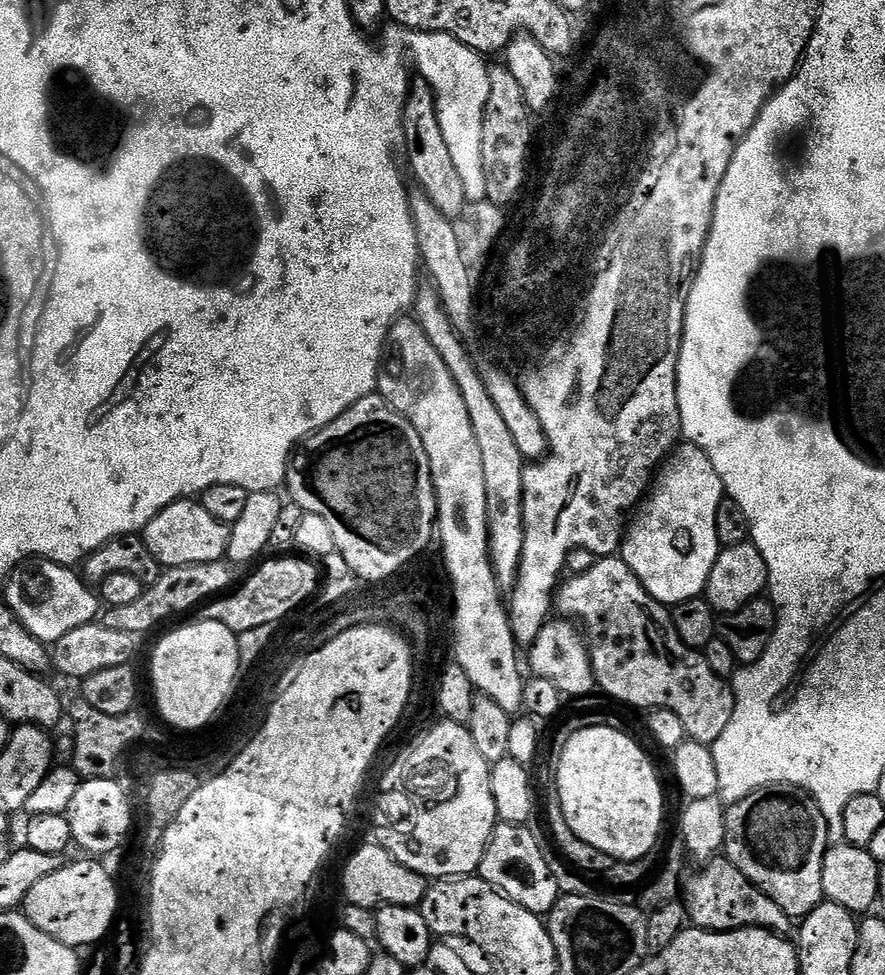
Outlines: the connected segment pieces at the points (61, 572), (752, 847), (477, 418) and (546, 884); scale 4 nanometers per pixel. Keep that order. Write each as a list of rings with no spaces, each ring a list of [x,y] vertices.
[[[43,558],[25,560],[19,569],[8,577],[3,588],[2,598],[10,606],[10,610],[14,610],[14,614],[22,622],[22,626],[26,626],[26,630],[30,630],[30,634],[34,634],[34,638],[38,638],[45,646],[56,644],[58,638],[70,634],[70,630],[78,630],[78,626],[93,623],[102,612],[102,601],[99,595],[93,589],[91,592],[84,585],[83,578],[76,573],[76,570],[66,564],[55,564],[52,560]]]
[[[772,784],[769,788],[759,788],[750,794],[746,794],[746,798],[742,798],[737,804],[731,805],[725,811],[726,818],[726,838],[722,849],[723,855],[733,864],[738,870],[742,870],[742,874],[746,874],[748,881],[756,886],[758,890],[762,890],[769,896],[785,914],[790,918],[803,918],[809,916],[818,905],[825,899],[824,891],[822,890],[822,862],[824,855],[828,852],[830,841],[828,838],[828,823],[822,814],[822,810],[818,806],[818,802],[805,788],[797,788],[795,784]]]
[[[424,282],[417,287],[415,312],[415,323],[422,326],[434,350],[442,354],[442,362],[446,362],[450,374],[454,374],[454,382],[466,402],[467,413],[470,414],[471,425],[478,439],[478,448],[482,453],[483,477],[486,481],[488,549],[491,554],[492,568],[495,570],[499,587],[503,591],[511,591],[515,587],[516,576],[520,571],[521,554],[525,542],[524,469],[526,460],[516,447],[514,437],[496,408],[496,404],[490,398],[490,390],[486,390],[486,382],[482,382],[477,361],[475,359],[472,361],[472,356],[468,353],[469,345],[450,322],[448,311],[444,308],[435,283]]]
[[[497,823],[482,854],[478,874],[495,892],[501,892],[510,902],[530,910],[535,916],[543,917],[562,893],[558,882],[554,882],[554,874],[550,874],[550,866],[546,866],[542,843],[530,829],[522,824]]]

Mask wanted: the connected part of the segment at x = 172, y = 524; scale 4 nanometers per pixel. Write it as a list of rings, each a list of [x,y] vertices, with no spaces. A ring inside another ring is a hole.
[[[196,498],[179,500],[166,506],[146,525],[142,535],[150,554],[154,554],[154,558],[164,568],[214,562],[228,555],[229,525],[218,522],[218,518],[214,518],[214,514],[210,514],[210,510],[206,510]]]

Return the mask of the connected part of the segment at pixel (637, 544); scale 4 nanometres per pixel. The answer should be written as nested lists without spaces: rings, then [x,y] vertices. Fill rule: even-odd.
[[[681,443],[660,465],[646,499],[631,517],[619,551],[659,604],[675,606],[705,595],[710,570],[720,557],[718,506],[725,499],[714,462],[695,444]]]

